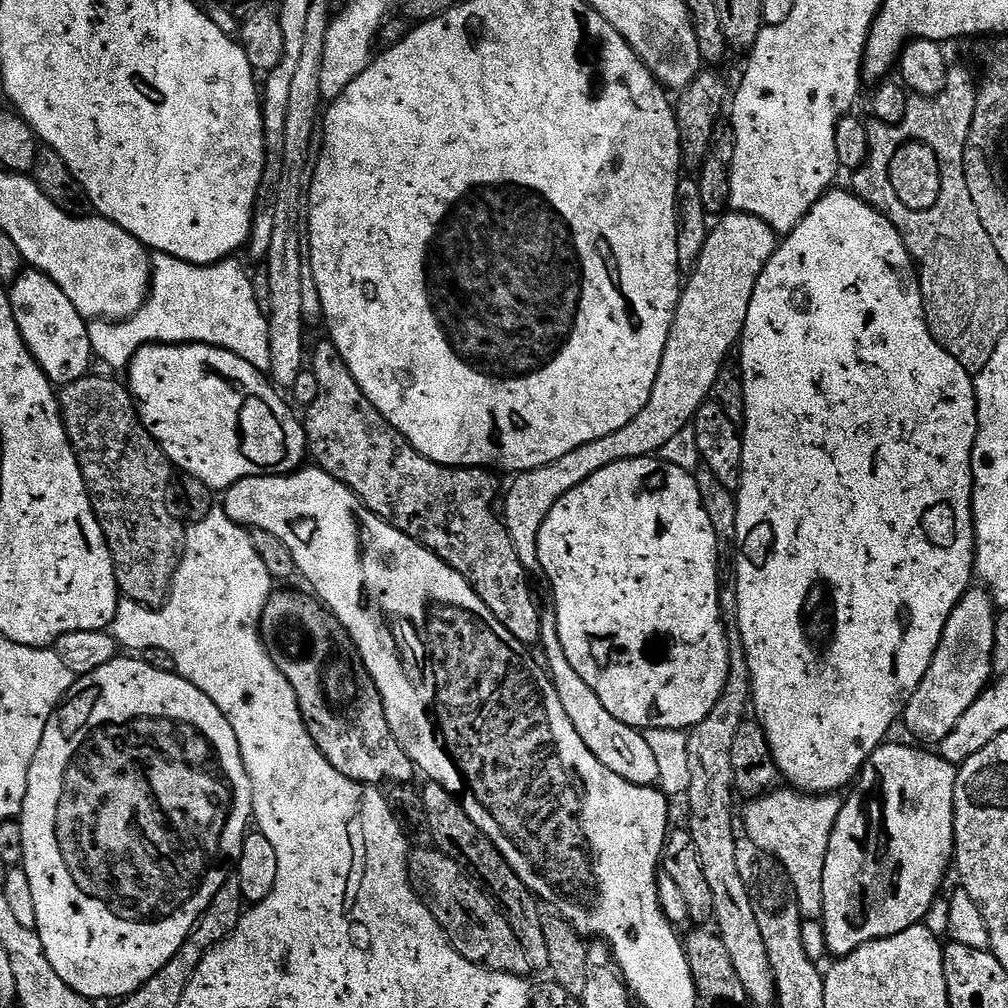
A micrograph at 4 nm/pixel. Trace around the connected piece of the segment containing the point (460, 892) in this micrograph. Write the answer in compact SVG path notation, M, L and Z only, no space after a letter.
M420 846L408 857L408 877L416 891L416 897L428 907L430 914L434 914L434 918L448 935L448 941L452 943L454 950L458 950L458 954L462 954L462 958L502 974L527 977L532 972L530 962L526 962L522 945L519 944L518 938L514 938L514 930L510 930L510 922L506 922L495 902L484 893L483 888L479 888L472 881L472 877L465 873L458 862L454 862L435 847Z

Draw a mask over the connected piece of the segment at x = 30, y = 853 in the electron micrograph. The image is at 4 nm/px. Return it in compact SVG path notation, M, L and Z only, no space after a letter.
M117 658L106 662L106 666L98 666L98 670L79 677L61 700L56 713L48 720L46 734L42 734L38 754L34 754L26 798L18 817L22 826L22 867L26 878L30 878L30 891L34 893L35 930L42 938L42 950L46 950L46 958L50 958L50 966L54 966L58 978L62 978L70 990L93 1002L119 1002L133 996L178 954L210 902L214 902L214 894L218 894L233 875L244 838L253 823L250 778L242 762L234 726L226 722L226 714L179 672L156 670L142 658L132 659L136 660Z

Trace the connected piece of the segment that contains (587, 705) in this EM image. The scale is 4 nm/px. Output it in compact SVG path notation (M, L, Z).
M548 610L540 617L540 643L539 647L544 648L543 663L546 671L552 677L552 685L558 690L558 698L562 702L562 710L566 710L566 718L574 722L574 730L578 730L578 738L586 742L590 754L602 762L614 774L626 778L635 784L656 784L658 778L658 765L654 759L654 753L646 742L643 731L626 726L598 702L598 694L582 682L581 676L574 671L574 666L570 666L570 661L566 658L566 650L562 650L562 642L558 638L558 622L555 611Z

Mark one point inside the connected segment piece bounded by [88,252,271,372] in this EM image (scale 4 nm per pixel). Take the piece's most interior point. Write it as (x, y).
(214, 304)

